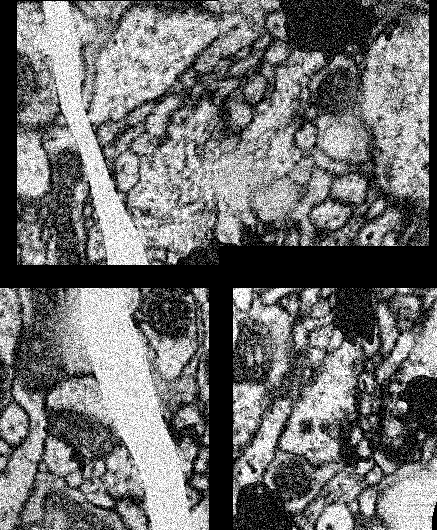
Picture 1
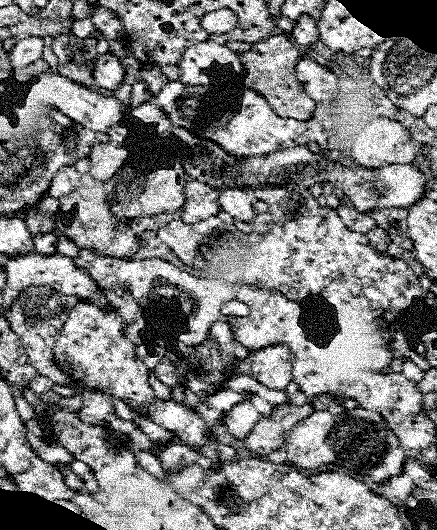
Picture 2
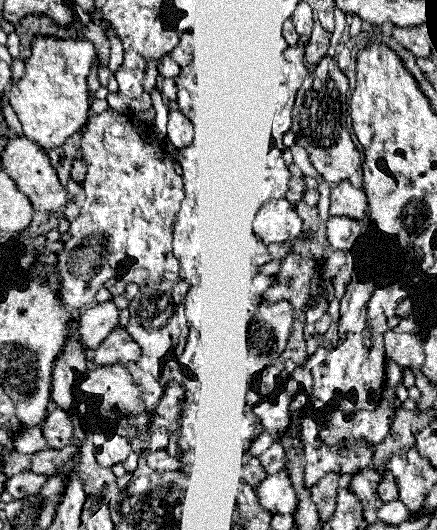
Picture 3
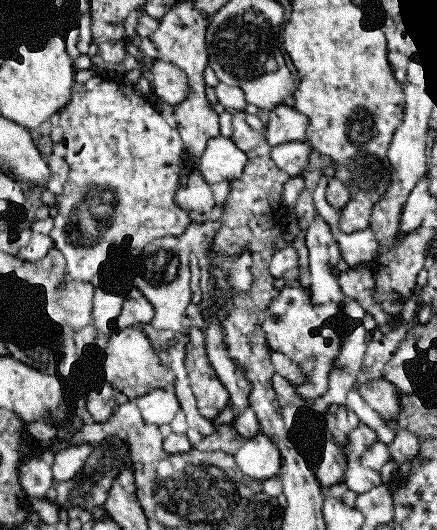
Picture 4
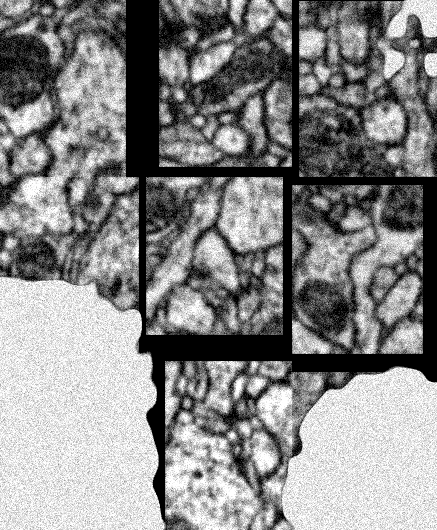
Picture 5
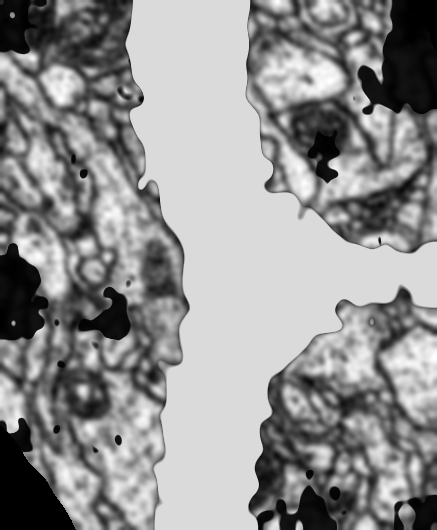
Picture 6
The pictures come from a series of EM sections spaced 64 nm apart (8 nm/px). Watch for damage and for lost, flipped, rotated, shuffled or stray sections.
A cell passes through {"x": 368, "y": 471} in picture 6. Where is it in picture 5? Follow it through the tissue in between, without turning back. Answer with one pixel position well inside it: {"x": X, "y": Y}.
{"x": 238, "y": 387}

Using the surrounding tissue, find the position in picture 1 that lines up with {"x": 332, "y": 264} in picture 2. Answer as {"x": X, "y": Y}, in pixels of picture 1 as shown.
{"x": 178, "y": 183}

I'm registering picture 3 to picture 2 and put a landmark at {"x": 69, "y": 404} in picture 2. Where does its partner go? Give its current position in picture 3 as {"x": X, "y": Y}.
{"x": 413, "y": 374}

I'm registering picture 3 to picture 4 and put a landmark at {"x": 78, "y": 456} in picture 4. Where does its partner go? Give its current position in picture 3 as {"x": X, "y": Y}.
{"x": 33, "y": 478}

